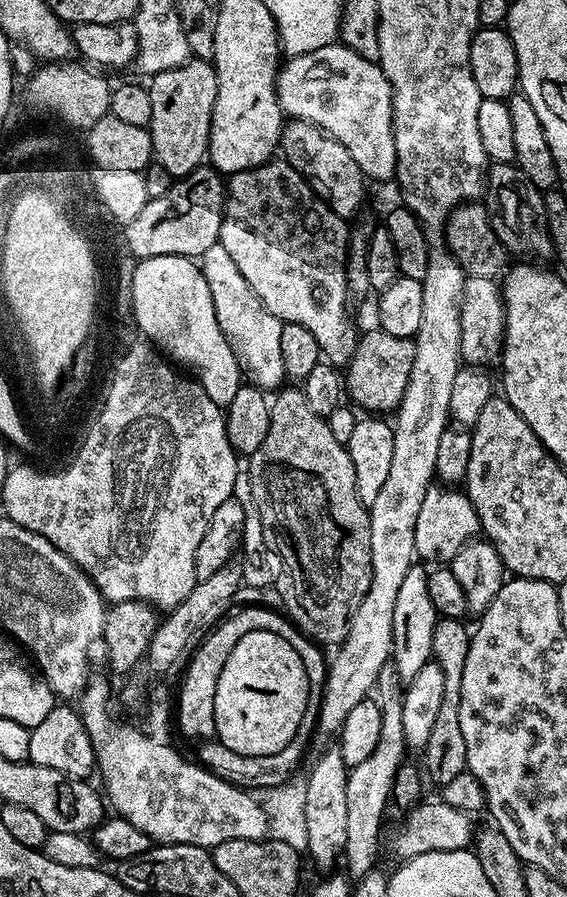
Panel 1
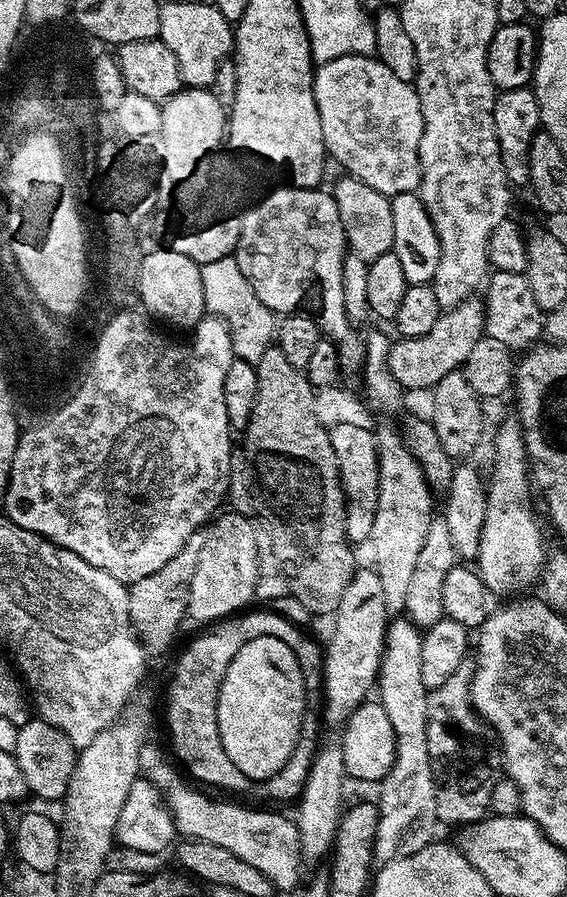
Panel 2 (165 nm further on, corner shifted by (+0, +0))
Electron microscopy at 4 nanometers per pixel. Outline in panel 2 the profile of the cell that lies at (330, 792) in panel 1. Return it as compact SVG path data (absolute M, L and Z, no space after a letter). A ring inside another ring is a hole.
M367 566L357 567L355 574L350 578L350 586L346 586L346 594L342 594L342 602L338 602L334 613L334 619L336 621L332 624L332 637L328 640L328 648L326 644L326 651L323 653L324 658L324 699L322 701L322 720L326 725L336 724L336 726L342 726L350 718L350 714L354 714L354 710L359 704L365 703L369 699L368 691L375 689L378 684L378 677L380 674L380 663L384 657L384 639L388 637L388 626L390 623L390 617L386 610L386 594L382 594L382 581L378 578L375 567Z

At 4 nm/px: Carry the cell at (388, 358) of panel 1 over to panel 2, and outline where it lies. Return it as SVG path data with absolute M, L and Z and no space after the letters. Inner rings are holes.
M483 299L464 300L457 308L441 311L438 322L434 322L426 334L397 339L388 355L388 369L405 390L431 390L438 382L442 382L442 378L446 378L446 374L463 369L466 358L470 358L474 351L474 345L484 336Z

